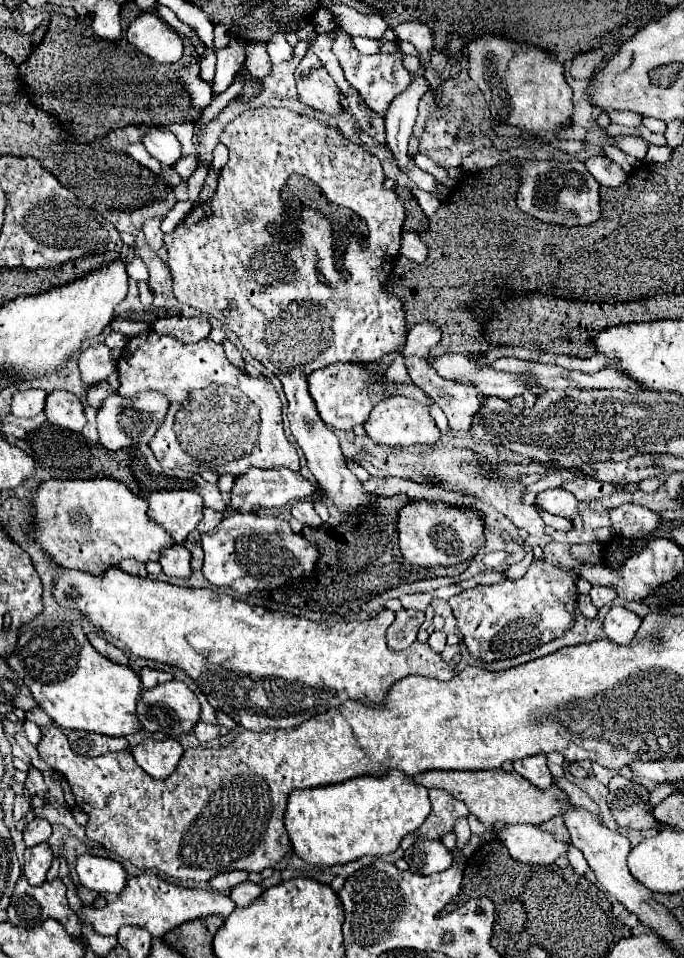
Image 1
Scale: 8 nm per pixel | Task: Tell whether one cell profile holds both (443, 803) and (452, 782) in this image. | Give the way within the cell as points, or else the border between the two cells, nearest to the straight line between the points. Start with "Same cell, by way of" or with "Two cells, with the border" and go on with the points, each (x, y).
Two cells, with the border (429, 790), (443, 789), (444, 791), (447, 791), (450, 795), (452, 795), (454, 799), (457, 800)

